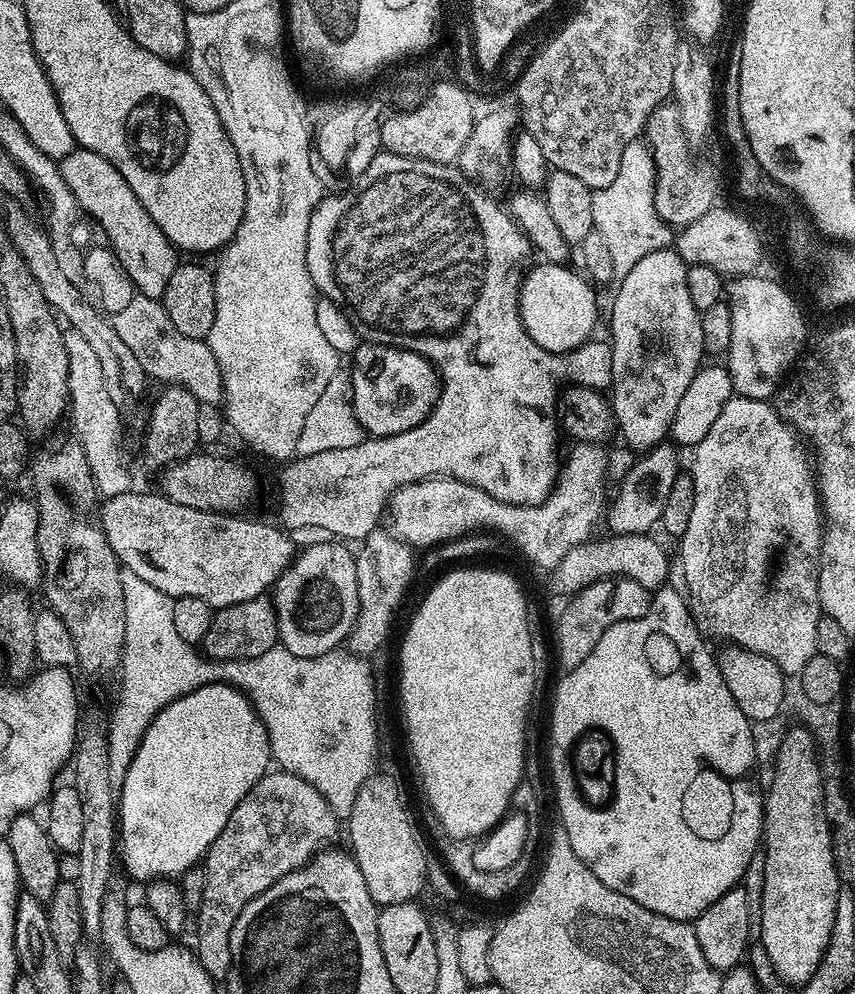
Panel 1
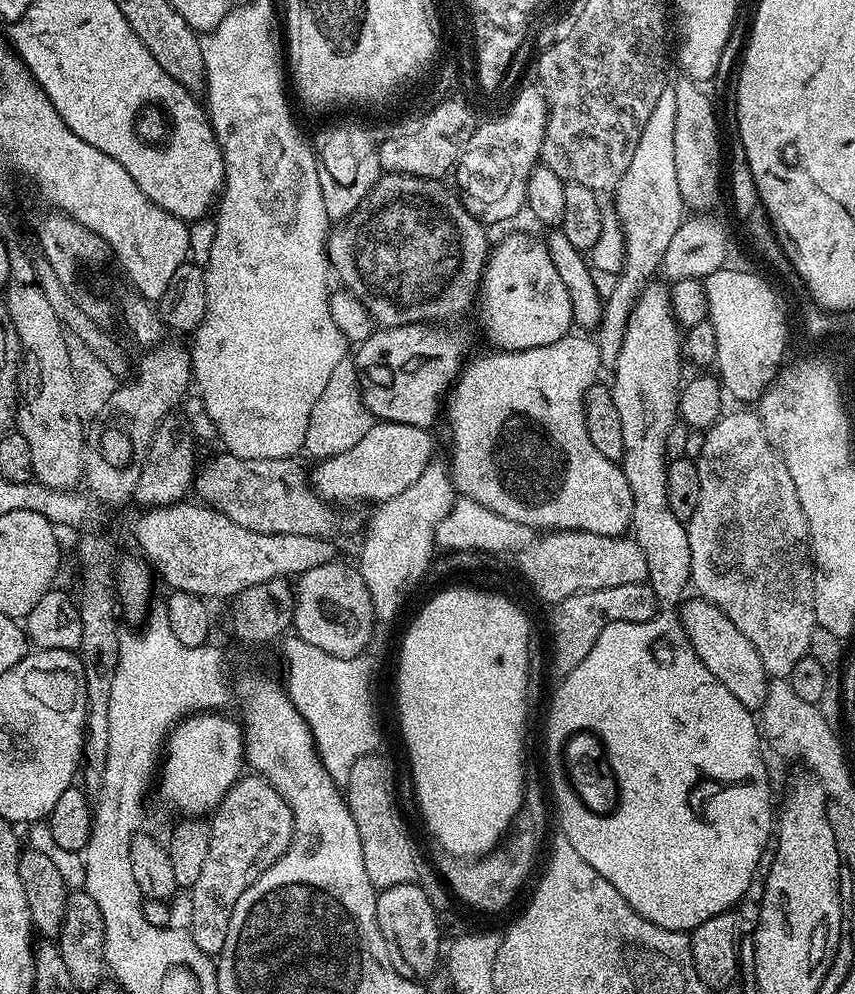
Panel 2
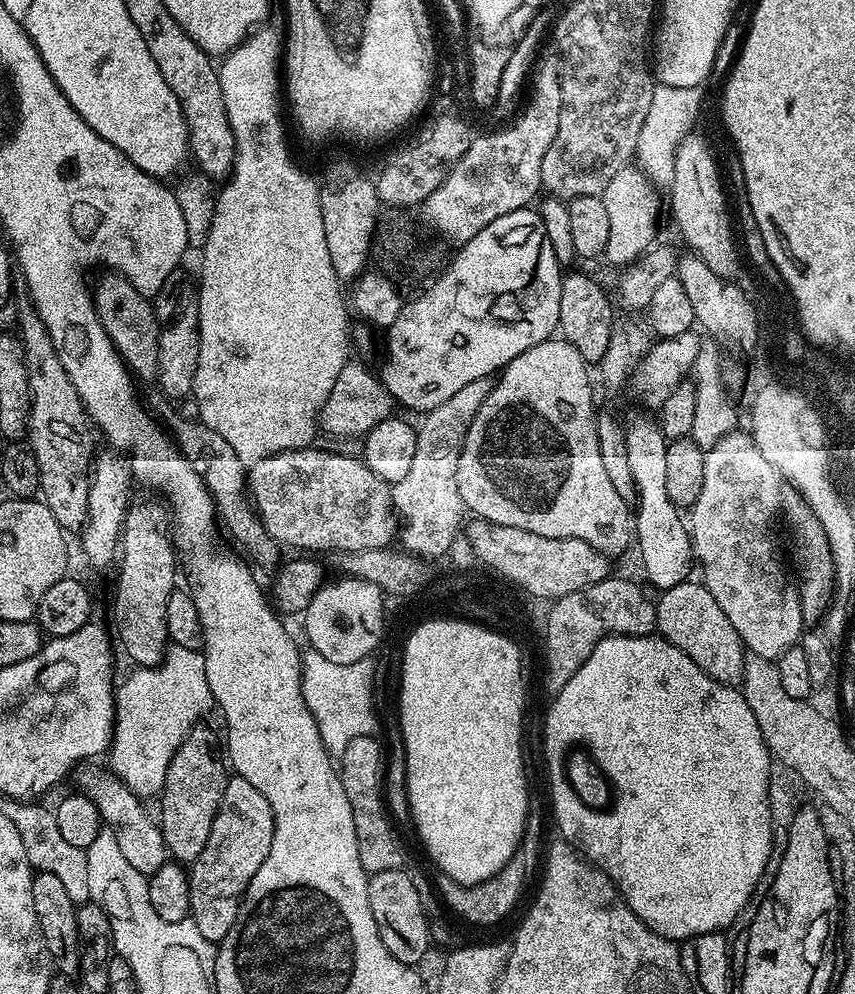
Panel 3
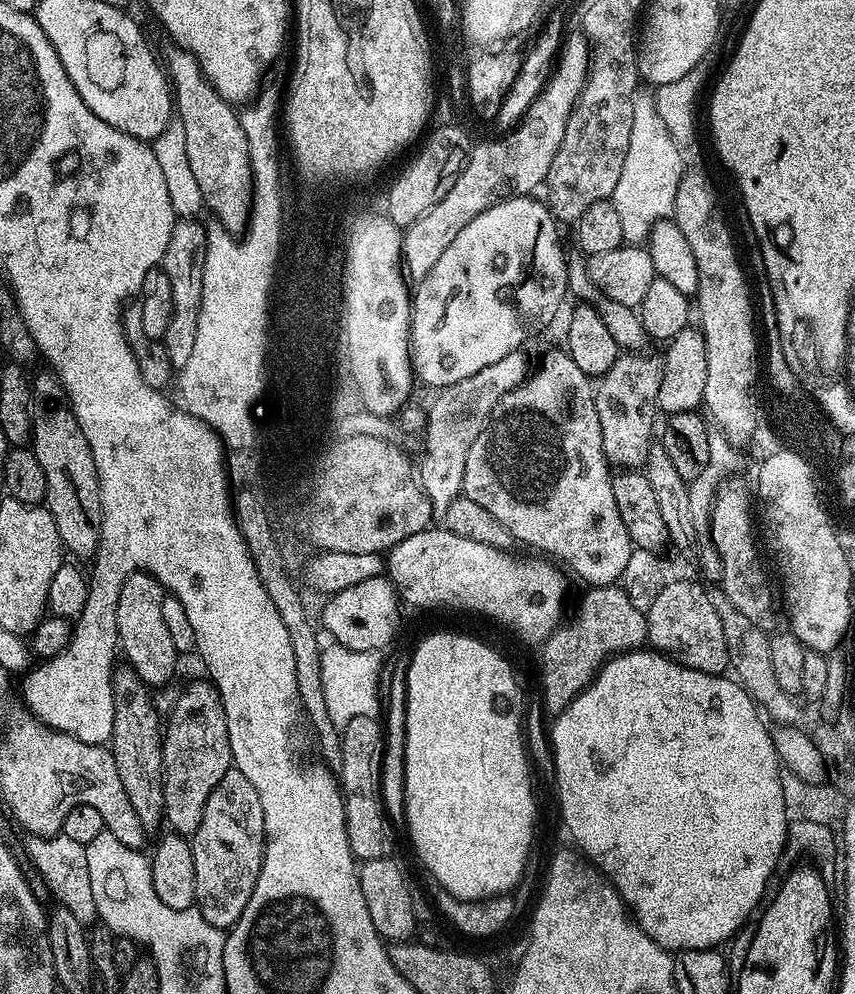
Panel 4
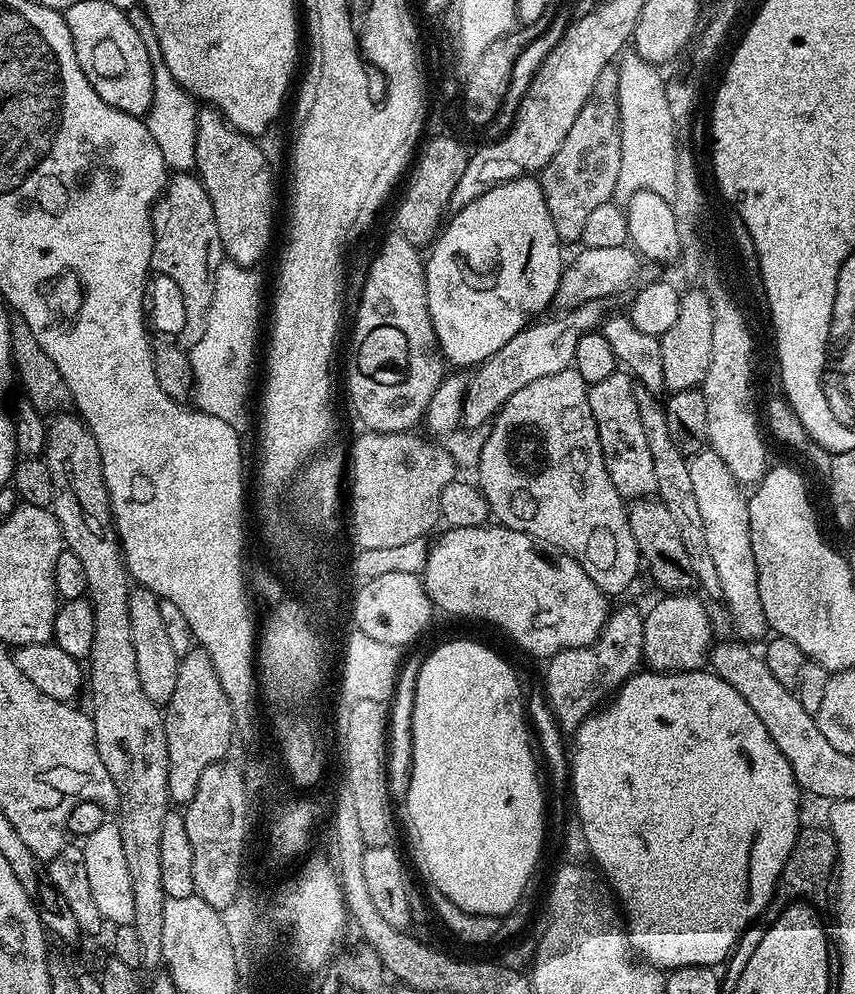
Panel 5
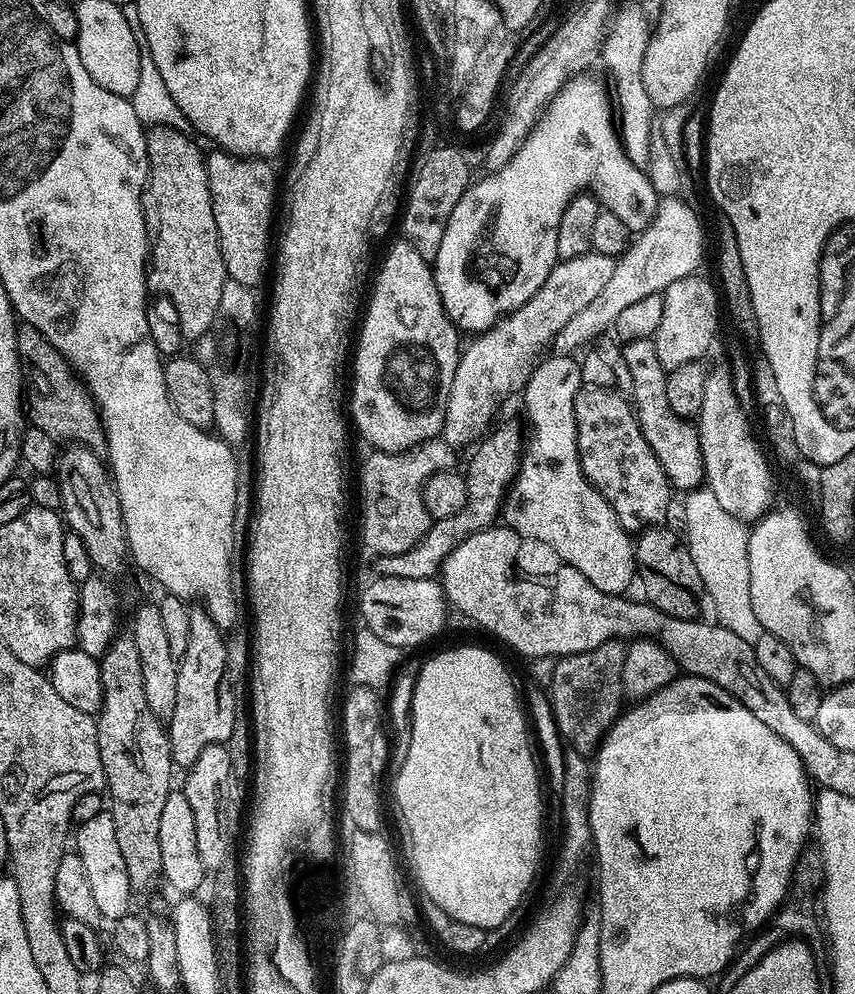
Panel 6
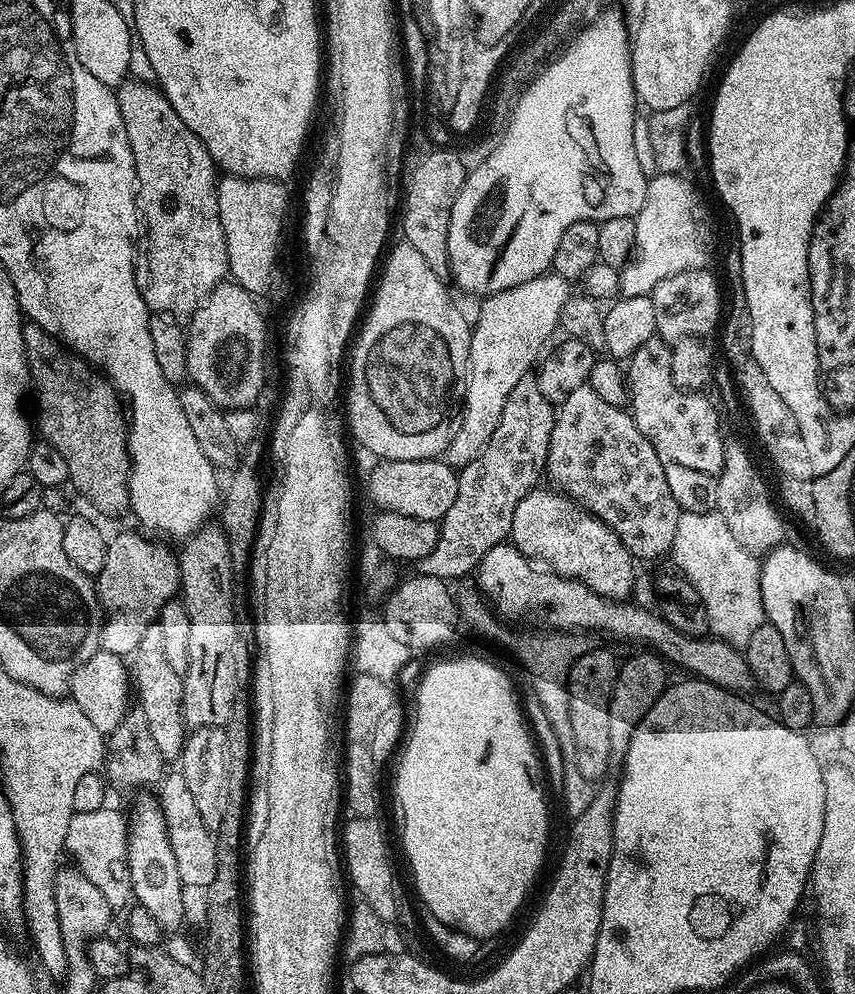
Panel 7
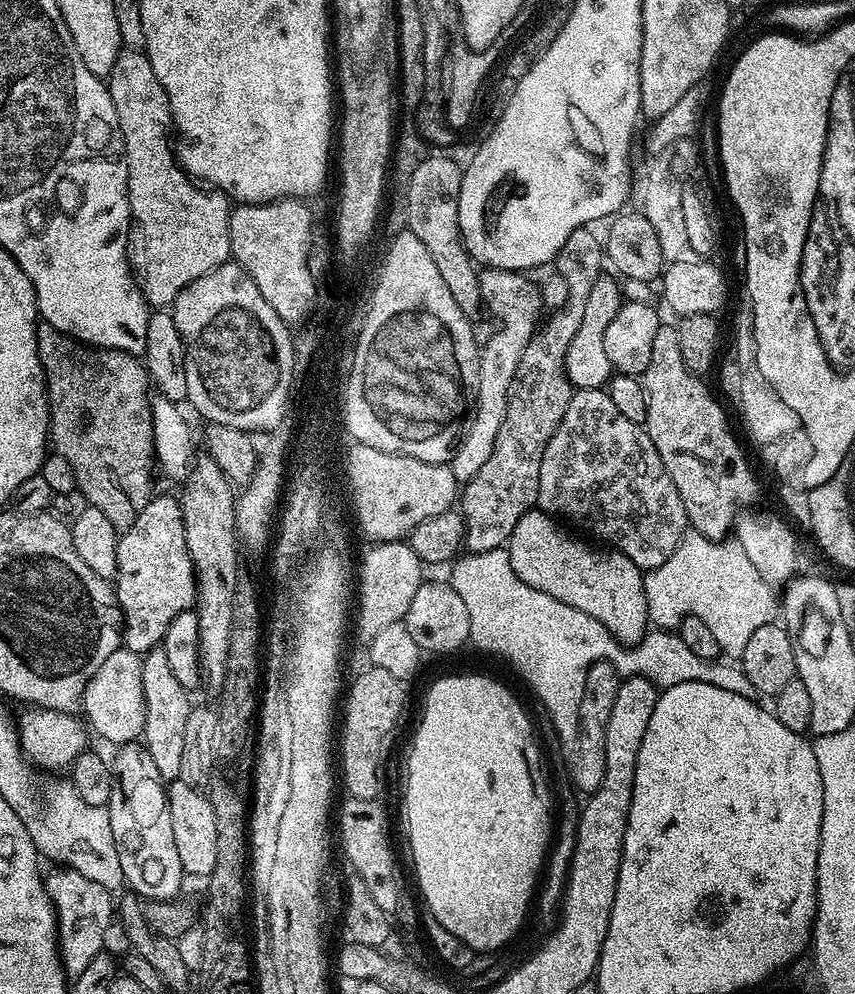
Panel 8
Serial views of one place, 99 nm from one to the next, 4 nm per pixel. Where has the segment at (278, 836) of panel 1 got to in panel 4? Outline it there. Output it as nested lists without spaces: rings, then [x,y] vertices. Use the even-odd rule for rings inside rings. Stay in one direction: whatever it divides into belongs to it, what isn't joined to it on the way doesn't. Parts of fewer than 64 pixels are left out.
[[[228,768],[207,799],[198,830],[190,838],[194,854],[195,907],[208,925],[227,930],[236,924],[256,885],[264,856],[264,819],[258,792],[238,769]]]

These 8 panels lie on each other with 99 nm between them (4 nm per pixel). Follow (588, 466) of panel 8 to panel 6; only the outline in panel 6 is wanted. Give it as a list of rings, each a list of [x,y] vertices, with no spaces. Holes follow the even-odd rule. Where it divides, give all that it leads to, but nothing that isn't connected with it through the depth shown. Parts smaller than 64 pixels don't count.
[[[585,384],[580,387],[574,398],[574,416],[578,426],[578,450],[580,451],[580,465],[586,474],[586,478],[610,502],[618,522],[627,528],[629,533],[639,534],[646,528],[659,525],[660,520],[668,512],[672,504],[674,490],[668,483],[666,474],[640,429],[640,423],[631,403],[628,404],[620,396],[619,391],[609,388],[599,388],[596,385]]]

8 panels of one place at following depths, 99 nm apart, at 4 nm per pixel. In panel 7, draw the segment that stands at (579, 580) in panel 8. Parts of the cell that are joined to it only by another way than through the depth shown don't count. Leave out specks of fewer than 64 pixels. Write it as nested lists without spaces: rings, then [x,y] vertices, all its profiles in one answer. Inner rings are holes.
[[[552,486],[544,487],[533,488],[522,502],[518,502],[518,510],[514,510],[511,544],[523,556],[545,560],[551,571],[582,581],[607,600],[627,601],[633,595],[638,569],[620,536],[581,508],[571,496]]]

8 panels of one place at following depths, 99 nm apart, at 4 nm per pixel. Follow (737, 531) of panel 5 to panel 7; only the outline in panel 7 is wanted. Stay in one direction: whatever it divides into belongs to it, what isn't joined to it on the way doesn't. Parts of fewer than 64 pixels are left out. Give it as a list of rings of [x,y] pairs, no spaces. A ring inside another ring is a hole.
[[[715,510],[681,511],[670,560],[680,567],[677,569],[698,590],[708,611],[711,635],[743,650],[754,630],[766,623],[760,589],[761,561],[745,550],[734,534],[730,534],[730,526],[726,526]]]

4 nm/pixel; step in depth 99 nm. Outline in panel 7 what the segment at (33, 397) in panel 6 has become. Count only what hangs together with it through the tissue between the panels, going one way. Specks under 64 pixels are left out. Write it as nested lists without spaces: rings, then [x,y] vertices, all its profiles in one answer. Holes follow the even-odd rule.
[[[31,322],[25,323],[24,333],[22,334],[22,342],[24,343],[24,353],[26,354],[26,362],[28,363],[28,375],[30,377],[31,387],[34,392],[40,395],[40,428],[38,424],[38,432],[50,446],[54,446],[54,450],[58,450],[62,454],[62,458],[66,458],[66,466],[68,467],[68,479],[71,487],[76,487],[98,511],[104,516],[120,516],[123,512],[129,511],[128,502],[128,473],[132,470],[132,462],[128,455],[128,420],[126,419],[126,408],[122,403],[122,397],[117,392],[116,387],[112,385],[111,380],[104,375],[103,372],[92,367],[88,361],[82,359],[81,356],[75,355],[71,348],[65,348],[59,340],[55,340],[49,332],[44,332],[42,326]]]

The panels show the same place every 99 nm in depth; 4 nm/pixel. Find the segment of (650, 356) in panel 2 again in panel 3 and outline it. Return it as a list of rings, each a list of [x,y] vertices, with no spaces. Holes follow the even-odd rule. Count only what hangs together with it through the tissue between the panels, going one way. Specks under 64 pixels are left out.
[[[636,416],[627,421],[626,454],[630,454],[630,470],[634,473],[634,486],[638,499],[634,505],[634,544],[640,547],[640,560],[644,563],[644,576],[663,590],[678,586],[689,579],[694,572],[692,537],[687,523],[680,521],[681,509],[670,502],[666,494],[666,450],[669,441],[665,439],[659,423],[648,416]]]

